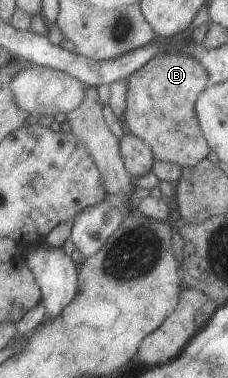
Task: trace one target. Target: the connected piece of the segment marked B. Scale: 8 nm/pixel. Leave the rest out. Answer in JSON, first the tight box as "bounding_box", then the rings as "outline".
{"bounding_box":[120,51,210,177],"outline":[[[164,51],[127,77],[124,118],[129,134],[120,140],[121,155],[132,177],[148,175],[154,161],[193,167],[210,154],[195,109],[198,95],[210,85],[207,70],[192,55]]]}

